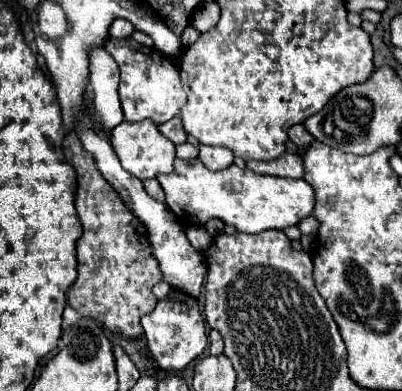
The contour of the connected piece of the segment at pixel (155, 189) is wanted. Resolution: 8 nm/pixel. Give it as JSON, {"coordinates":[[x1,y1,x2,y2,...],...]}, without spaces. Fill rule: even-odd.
{"coordinates":[[149,179,149,181,145,181,143,183,145,185,145,191,155,199,155,201,161,201,161,203,165,203,165,193,163,193,163,189,161,189,161,185,155,181,155,179]]}

